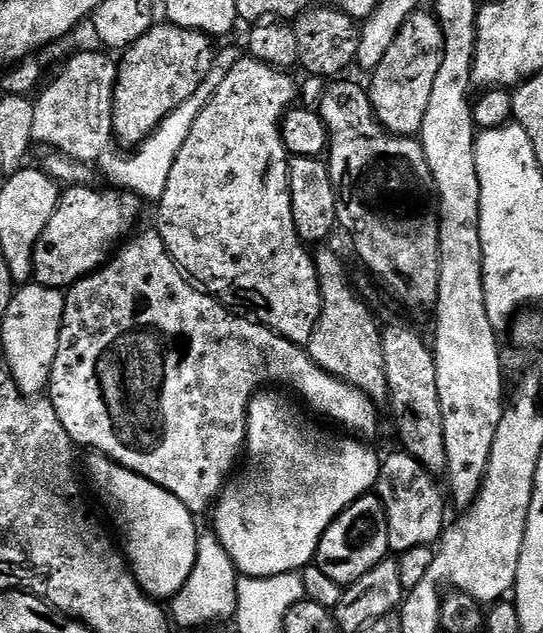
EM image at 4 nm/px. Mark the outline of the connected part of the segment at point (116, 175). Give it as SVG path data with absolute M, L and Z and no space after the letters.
M225 48L216 53L213 58L213 65L207 74L207 78L203 78L203 83L199 89L195 90L191 98L183 105L177 107L175 111L163 120L152 133L142 143L136 147L135 154L123 158L119 152L120 149L110 148L99 154L99 158L95 162L98 173L101 173L112 183L112 187L122 191L130 191L141 197L144 201L152 202L160 201L160 198L166 189L167 179L171 174L171 166L174 165L175 158L178 156L179 150L187 140L187 136L191 132L195 119L206 108L207 102L215 94L215 90L219 90L219 82L223 82L223 78L227 78L227 74L235 65L237 65L239 53L233 48Z

